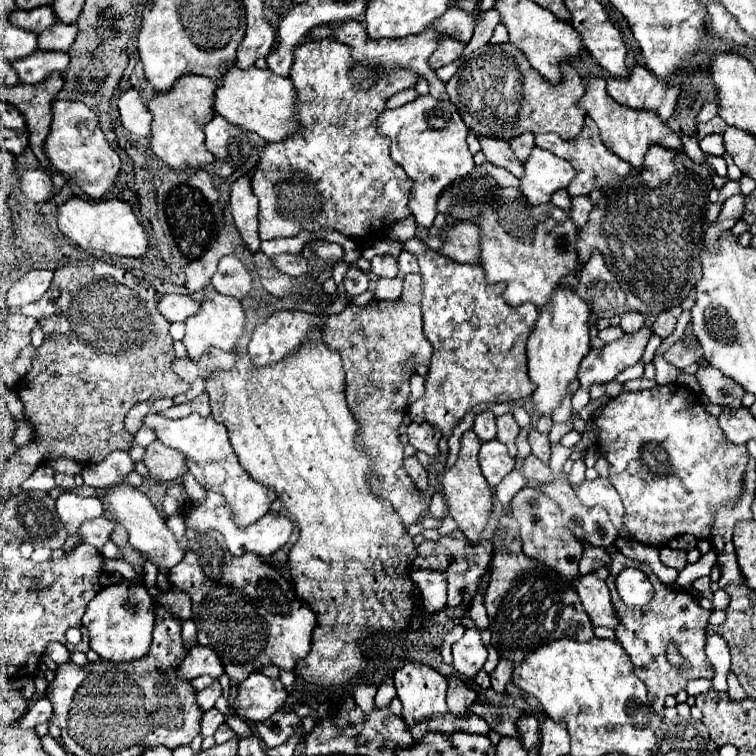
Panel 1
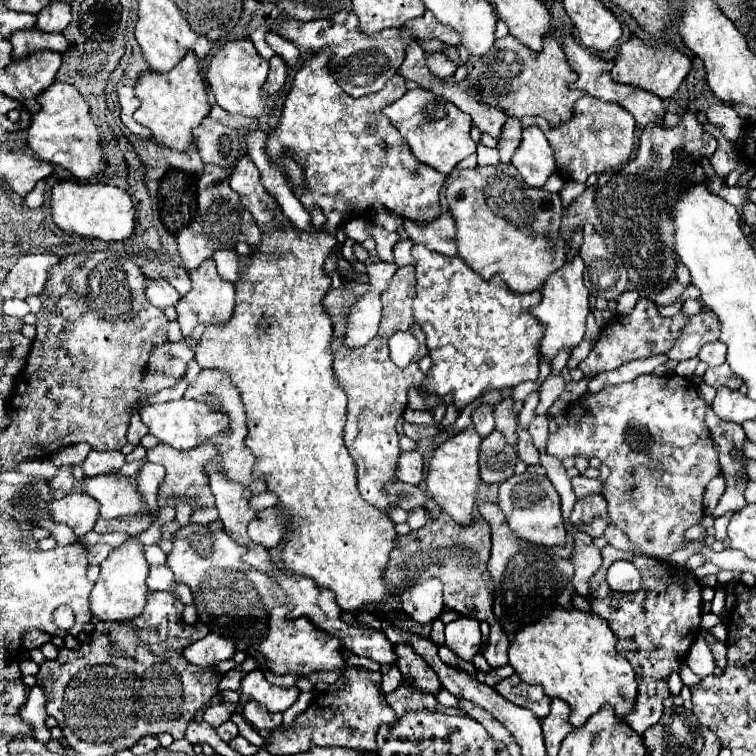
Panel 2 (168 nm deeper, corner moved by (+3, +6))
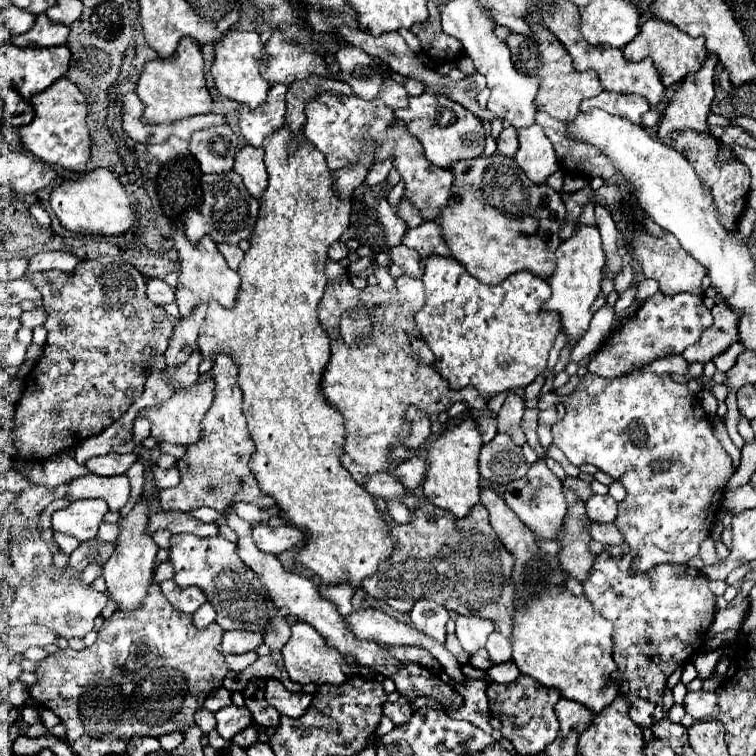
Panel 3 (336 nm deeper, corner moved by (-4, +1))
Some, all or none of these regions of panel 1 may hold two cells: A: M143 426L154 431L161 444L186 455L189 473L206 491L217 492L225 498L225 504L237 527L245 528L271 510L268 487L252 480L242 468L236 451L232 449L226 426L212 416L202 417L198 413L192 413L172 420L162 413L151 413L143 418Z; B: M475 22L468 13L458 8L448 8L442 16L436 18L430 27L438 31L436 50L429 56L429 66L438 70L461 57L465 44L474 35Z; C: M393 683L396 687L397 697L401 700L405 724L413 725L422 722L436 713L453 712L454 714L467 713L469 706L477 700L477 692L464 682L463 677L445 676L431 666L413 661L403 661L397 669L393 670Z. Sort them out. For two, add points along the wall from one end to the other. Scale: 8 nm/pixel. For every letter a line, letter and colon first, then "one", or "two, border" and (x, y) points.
A: one
B: two, border (440, 34), (447, 34), (464, 44)
C: two, border (447, 679), (446, 706), (448, 710)

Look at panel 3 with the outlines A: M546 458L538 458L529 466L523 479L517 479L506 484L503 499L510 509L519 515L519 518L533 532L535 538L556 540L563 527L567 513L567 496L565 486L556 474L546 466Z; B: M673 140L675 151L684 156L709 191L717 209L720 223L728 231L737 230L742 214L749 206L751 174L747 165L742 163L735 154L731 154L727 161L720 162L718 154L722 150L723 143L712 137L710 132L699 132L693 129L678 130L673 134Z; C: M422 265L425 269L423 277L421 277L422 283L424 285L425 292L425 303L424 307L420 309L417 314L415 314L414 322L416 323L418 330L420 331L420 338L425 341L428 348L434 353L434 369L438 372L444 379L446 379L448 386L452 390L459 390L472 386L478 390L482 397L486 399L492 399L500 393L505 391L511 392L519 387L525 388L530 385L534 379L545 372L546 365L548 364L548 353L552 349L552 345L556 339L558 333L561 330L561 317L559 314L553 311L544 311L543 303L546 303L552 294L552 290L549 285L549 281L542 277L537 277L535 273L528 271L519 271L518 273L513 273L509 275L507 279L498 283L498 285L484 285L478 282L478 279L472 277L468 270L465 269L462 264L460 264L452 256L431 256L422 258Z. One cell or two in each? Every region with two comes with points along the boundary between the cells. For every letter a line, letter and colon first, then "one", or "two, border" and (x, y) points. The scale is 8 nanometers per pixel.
A: one
B: one
C: one

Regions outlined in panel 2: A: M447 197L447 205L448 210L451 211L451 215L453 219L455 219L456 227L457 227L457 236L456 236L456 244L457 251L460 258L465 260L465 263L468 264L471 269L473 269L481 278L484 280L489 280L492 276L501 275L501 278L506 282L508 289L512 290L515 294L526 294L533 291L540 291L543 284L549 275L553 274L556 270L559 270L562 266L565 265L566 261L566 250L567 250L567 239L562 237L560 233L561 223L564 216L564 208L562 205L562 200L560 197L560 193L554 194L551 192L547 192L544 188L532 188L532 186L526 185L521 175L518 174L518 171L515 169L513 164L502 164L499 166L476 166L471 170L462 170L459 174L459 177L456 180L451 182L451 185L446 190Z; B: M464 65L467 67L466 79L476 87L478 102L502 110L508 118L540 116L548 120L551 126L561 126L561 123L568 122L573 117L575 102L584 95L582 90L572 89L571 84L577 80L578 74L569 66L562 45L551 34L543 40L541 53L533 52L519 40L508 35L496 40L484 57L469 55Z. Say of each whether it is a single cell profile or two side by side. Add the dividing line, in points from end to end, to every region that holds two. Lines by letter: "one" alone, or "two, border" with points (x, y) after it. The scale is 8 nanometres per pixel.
A: one
B: one

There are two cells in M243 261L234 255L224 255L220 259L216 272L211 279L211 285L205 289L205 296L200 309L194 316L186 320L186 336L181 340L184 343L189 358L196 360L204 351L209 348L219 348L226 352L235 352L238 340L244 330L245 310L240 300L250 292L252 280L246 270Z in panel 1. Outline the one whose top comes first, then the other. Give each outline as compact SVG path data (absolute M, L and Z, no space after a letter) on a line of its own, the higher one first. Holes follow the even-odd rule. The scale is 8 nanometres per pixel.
M224 255L212 276L212 287L225 296L232 296L237 300L244 299L252 288L252 280L245 264L242 263L243 261L234 255Z
M212 285L207 286L198 313L186 320L186 336L181 342L184 343L188 357L196 360L209 348L235 352L235 347L242 336L242 330L244 330L244 322L246 322L244 313L245 310L243 310L240 300L217 292Z

